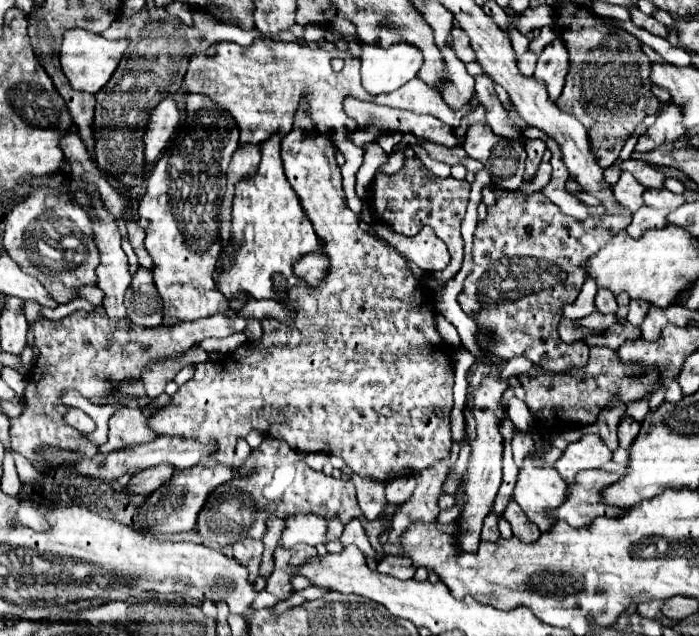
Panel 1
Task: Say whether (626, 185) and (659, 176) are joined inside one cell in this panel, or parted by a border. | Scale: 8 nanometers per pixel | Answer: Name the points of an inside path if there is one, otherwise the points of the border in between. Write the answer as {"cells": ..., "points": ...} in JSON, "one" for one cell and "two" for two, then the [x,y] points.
{"cells":"two","points":[[622,171],[631,173],[631,175],[633,175],[633,177],[645,188]]}

